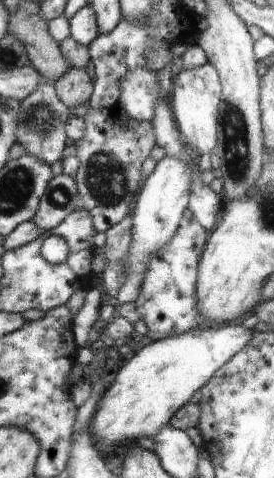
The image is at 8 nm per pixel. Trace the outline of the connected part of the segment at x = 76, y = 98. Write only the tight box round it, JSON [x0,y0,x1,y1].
[53,68,94,111]

